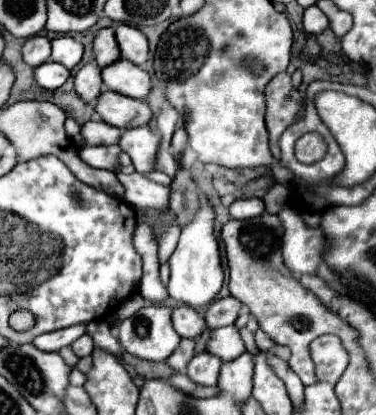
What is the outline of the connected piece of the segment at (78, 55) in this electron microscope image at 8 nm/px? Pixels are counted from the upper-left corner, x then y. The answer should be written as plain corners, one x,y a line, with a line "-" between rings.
70,35
52,39
52,61
62,63
66,69
72,69
82,59
82,43
74,41

